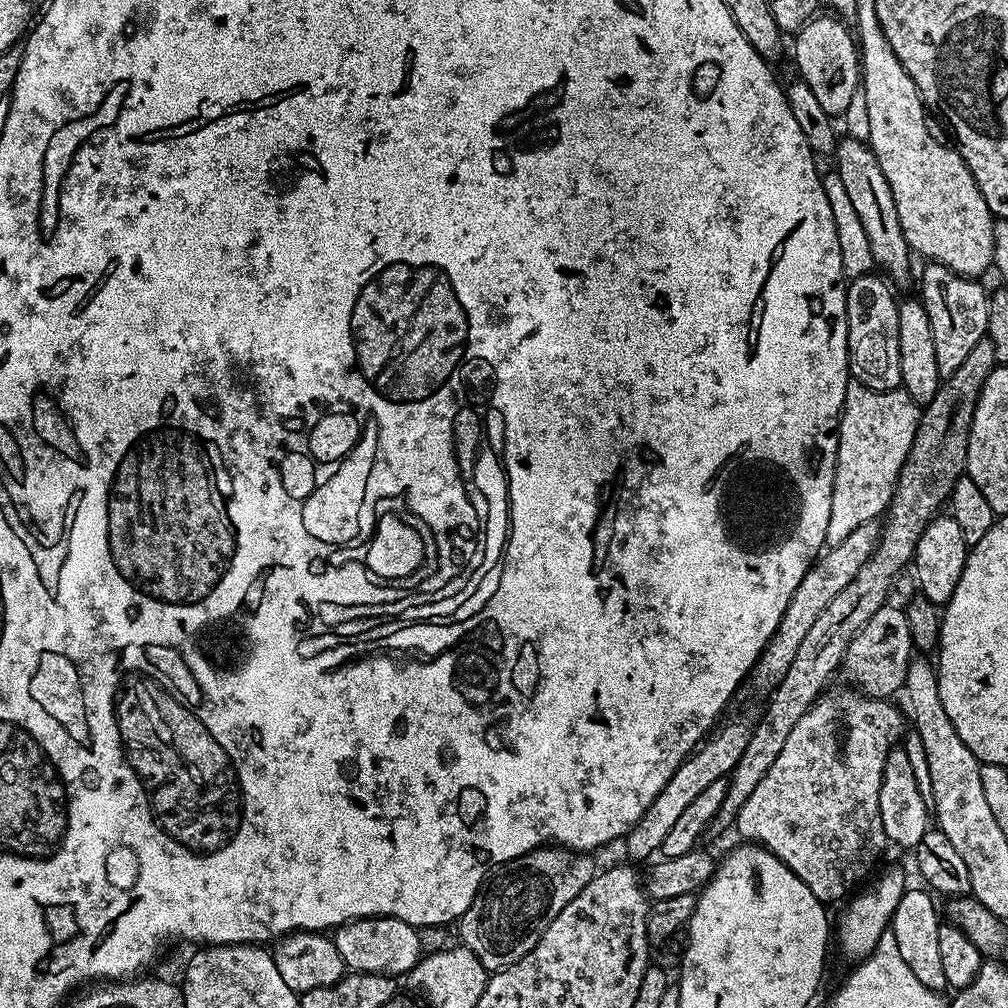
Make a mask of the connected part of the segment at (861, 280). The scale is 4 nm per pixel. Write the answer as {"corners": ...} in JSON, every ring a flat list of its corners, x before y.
{"corners":[[876,274,860,276,853,279,846,288,848,371,851,379,864,384,870,390,889,392,901,387,898,370,898,310,900,306,897,297,892,297,893,289,889,281,877,276]]}

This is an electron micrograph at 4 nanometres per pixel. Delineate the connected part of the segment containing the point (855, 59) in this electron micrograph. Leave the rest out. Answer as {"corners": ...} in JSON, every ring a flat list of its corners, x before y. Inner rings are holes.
{"corners":[[820,14,801,32,795,33,796,68,798,76,810,86,819,105,830,117,844,113,850,102,857,99,862,84,862,63,858,55,858,44,849,25,832,14]]}

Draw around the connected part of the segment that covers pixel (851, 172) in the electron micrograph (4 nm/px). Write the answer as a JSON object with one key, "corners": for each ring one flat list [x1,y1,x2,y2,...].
{"corners":[[845,135,837,143,834,153,834,171,841,176,843,188,851,199,855,213,866,230,867,241,875,263,884,267,883,275,897,289,913,283,912,260,914,253,906,242,906,234,902,234,902,222,898,218,898,206,894,206,894,194,890,194,890,182,886,182,886,174,882,174,882,166,878,166,878,158,872,149,862,140,855,140,853,136]]}

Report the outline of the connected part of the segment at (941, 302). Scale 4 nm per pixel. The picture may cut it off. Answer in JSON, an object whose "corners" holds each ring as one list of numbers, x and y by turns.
{"corners":[[931,262,923,265,924,273,919,273,919,299,930,318,930,330,934,330,934,350,938,354,938,370,941,377,954,374,958,366,970,355,970,350,980,340,985,339,988,330,989,293,984,293,979,279,959,276,941,264]]}

